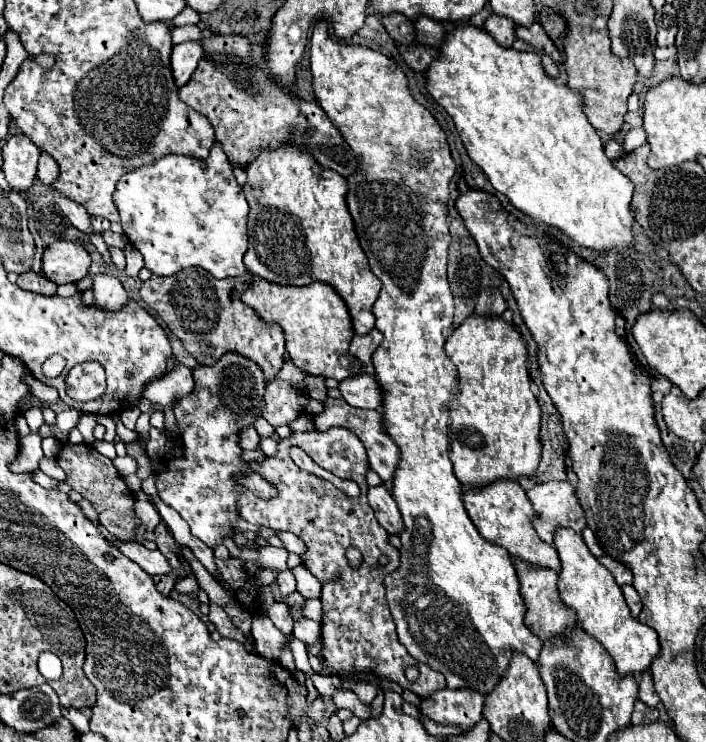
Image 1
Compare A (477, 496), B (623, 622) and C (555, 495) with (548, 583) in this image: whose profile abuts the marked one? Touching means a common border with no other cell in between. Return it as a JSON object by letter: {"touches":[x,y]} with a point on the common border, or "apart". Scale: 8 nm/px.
{"A":{"touches":[535,565]},"B":{"touches":[563,601]},"C":"apart"}

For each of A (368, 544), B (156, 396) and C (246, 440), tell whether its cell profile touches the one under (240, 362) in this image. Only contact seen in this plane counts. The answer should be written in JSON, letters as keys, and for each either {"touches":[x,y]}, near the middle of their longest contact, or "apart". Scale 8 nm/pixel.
{"A":{"touches":[254,491]},"B":{"touches":[193,388]},"C":{"touches":[239,434]}}

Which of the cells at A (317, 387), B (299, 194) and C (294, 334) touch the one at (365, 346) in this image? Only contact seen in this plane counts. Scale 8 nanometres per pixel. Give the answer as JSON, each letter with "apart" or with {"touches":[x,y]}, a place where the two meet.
{"A":"apart","B":{"touches":[365,334]},"C":{"touches":[354,355]}}

